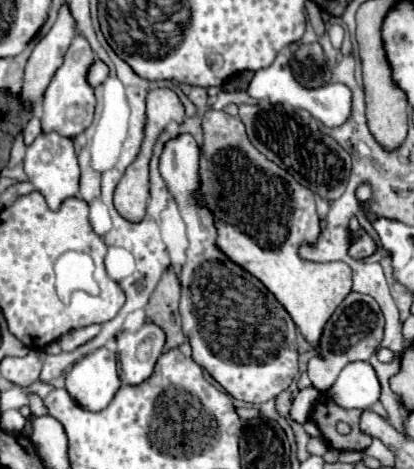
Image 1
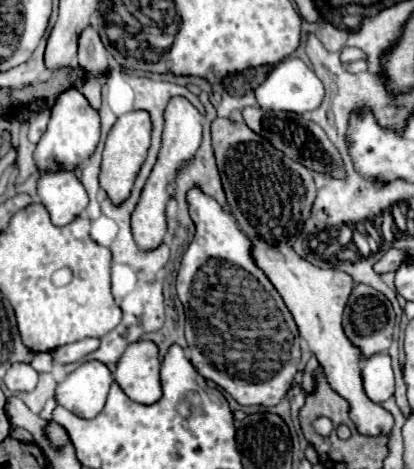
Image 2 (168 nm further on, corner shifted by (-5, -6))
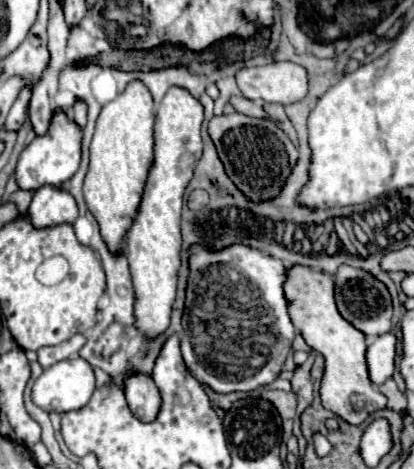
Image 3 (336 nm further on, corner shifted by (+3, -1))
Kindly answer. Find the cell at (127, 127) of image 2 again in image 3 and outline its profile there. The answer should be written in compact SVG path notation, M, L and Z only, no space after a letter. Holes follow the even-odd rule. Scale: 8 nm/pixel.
M130 82L126 90L116 100L108 102L98 116L96 132L90 144L90 166L84 178L84 198L90 212L96 216L102 238L108 242L110 250L118 250L124 244L124 234L128 232L132 218L140 206L142 188L144 188L144 180L146 180L146 174L152 162L152 150L154 150L152 128L154 128L154 102L152 102L152 96L148 94L148 88L142 82Z

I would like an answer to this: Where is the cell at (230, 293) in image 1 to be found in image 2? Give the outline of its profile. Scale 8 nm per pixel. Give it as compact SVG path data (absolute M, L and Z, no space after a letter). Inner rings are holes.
M192 189L188 193L188 205L196 225L196 237L182 257L176 287L186 311L186 341L190 361L204 379L214 381L240 405L278 405L292 387L298 371L300 335L296 323L276 287L270 283L264 271L256 267L256 261L252 259L252 241L248 235L244 235L244 231L240 231L236 219L224 213L222 207L200 189Z

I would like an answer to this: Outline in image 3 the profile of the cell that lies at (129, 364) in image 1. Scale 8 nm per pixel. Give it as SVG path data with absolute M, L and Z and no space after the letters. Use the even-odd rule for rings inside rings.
M126 374L124 376L124 394L130 410L142 422L152 422L160 408L160 392L148 374Z

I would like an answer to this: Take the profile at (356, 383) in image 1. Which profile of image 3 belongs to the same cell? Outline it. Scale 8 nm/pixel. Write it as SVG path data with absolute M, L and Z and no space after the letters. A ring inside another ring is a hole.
M382 334L380 338L368 340L366 350L366 364L368 374L374 384L384 384L392 372L394 372L394 356L396 356L396 336L394 334Z

